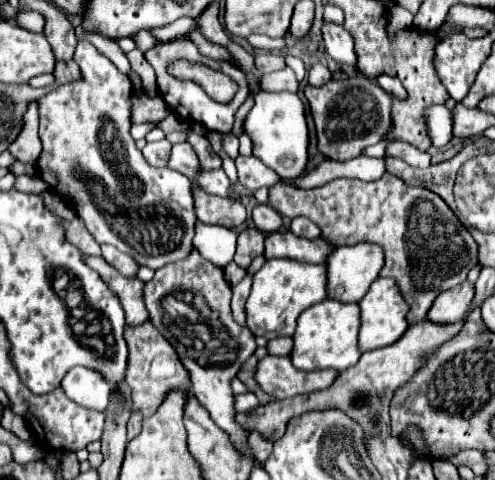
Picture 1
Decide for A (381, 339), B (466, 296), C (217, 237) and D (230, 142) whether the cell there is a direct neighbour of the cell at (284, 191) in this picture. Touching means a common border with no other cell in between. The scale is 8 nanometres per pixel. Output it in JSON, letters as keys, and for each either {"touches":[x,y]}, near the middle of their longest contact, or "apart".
{"A":{"touches":[401,294]},"B":{"touches":[442,292]},"C":"apart","D":"apart"}

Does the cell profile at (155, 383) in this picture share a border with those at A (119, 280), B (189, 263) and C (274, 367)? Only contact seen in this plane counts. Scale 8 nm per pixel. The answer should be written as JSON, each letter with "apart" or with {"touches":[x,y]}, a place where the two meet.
{"A":{"touches":[138,324]},"B":{"touches":[175,352]},"C":"apart"}

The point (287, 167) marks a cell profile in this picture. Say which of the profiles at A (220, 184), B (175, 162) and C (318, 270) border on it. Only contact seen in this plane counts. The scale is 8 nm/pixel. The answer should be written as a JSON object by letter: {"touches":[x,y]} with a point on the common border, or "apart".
{"A":"apart","B":"apart","C":"apart"}

